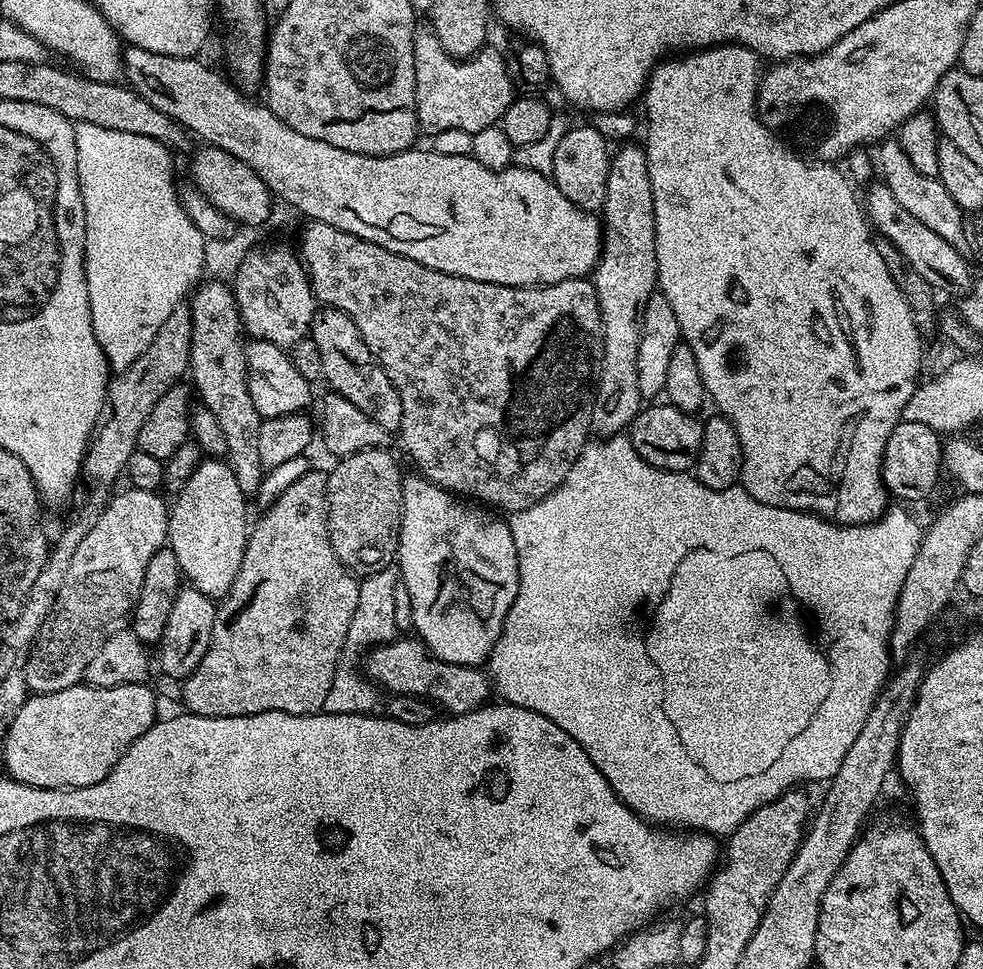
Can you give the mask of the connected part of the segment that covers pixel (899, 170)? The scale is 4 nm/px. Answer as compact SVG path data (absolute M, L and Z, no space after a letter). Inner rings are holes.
M884 142L879 145L878 151L875 153L874 160L878 165L878 172L882 175L882 182L886 187L890 188L898 203L905 210L910 210L910 214L914 214L914 218L918 218L918 222L922 222L922 226L930 226L930 230L934 230L934 234L942 234L942 238L946 238L946 242L950 242L955 248L963 249L964 245L964 219L965 213L956 205L954 198L950 198L950 190L946 190L946 186L940 179L934 176L927 176L919 172L914 166L914 162L910 162L910 158L906 154L904 147L898 142Z

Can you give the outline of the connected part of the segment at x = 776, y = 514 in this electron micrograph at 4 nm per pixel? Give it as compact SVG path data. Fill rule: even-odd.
M617 434L597 439L597 441L597 444L589 442L584 445L583 454L574 462L570 474L566 474L566 478L562 482L562 486L558 486L558 490L554 490L546 498L542 498L542 502L538 502L526 510L511 513L508 525L514 534L514 546L520 567L520 585L518 586L518 594L514 598L514 606L510 606L510 614L506 614L502 634L494 646L492 655L486 661L490 684L495 695L496 692L500 695L497 697L501 701L517 704L526 710L534 710L538 714L550 718L550 722L554 722L554 726L566 730L566 734L570 734L570 738L574 738L574 742L578 742L578 746L582 746L582 750L586 750L586 754L594 762L594 766L598 766L598 770L606 778L606 782L610 782L614 794L618 794L620 801L632 812L638 813L642 819L656 826L683 826L688 830L707 832L717 838L727 838L731 836L735 828L742 826L742 822L746 822L746 818L750 818L750 814L754 814L762 805L777 800L783 792L789 791L793 786L803 785L800 784L803 780L828 782L838 774L838 770L842 766L842 758L846 758L850 746L854 746L858 734L862 734L862 726L866 726L866 718L870 714L872 705L875 704L881 688L889 679L888 660L890 661L890 641L896 618L896 603L900 597L902 582L906 582L906 574L910 574L910 566L920 549L922 524L920 528L919 522L904 509L907 508L904 506L889 507L879 520L870 524L833 524L823 516L810 512L795 512L793 508L775 508L769 504L758 502L742 486L714 490L688 472L667 472L664 468L650 466L650 462L646 462L638 454L638 450L634 450L631 435ZM588 644L596 644L596 646L600 646L600 650L596 648L594 656L588 656L590 650L580 648L580 646L588 646Z

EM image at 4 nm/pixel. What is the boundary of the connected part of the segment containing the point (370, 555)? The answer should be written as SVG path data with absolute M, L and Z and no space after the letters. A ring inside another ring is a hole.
M371 448L370 450L362 450L353 456L343 457L339 461L340 464L333 472L327 473L328 478L328 533L330 534L330 542L334 546L334 554L338 554L338 558L344 565L348 567L348 571L357 577L365 578L374 575L375 572L384 569L391 569L394 561L397 559L400 551L400 527L402 526L402 514L404 513L404 495L402 494L402 486L404 485L404 476L400 472L400 464L391 456L388 448Z

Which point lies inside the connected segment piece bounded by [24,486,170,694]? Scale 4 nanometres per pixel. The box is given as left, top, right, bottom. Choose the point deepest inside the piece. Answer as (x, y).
(103, 585)

